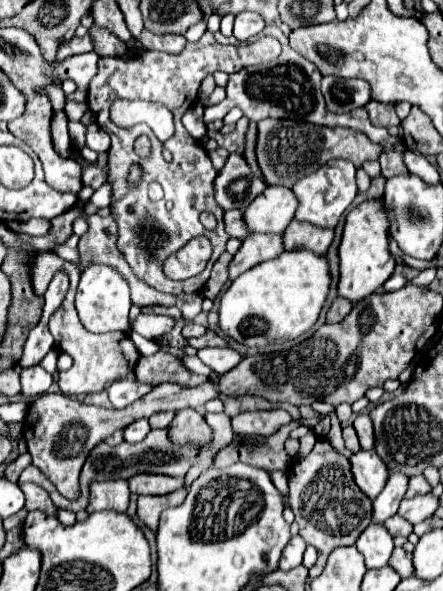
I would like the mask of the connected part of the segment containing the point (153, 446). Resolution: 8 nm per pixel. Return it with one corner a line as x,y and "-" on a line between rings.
168,427
166,429
152,429
148,433
148,437
144,441
140,441
140,443
126,443
124,441
124,443
120,443
116,447
110,447
106,443
98,443
90,451
90,455
88,455
88,459
86,459
86,463
82,467
82,473
80,473
80,497
74,499
74,501
68,501
66,497
62,497
58,493
58,489
54,487
54,483
48,477
44,477
44,473
38,467
34,467
34,465
30,465
30,467
26,467
22,471
20,483
36,483
36,485
44,487
50,493
50,499
54,501
56,507
64,507
64,509
70,509
70,511
78,513
78,511
86,509
86,505
88,505
88,485
90,485
92,479
100,479
100,481
118,479
118,477
130,479
132,475
138,475
138,473
160,473
160,475
184,477
186,471
192,467
194,459
198,457
198,451
200,451
200,445
194,445
194,443
190,443
190,445
172,443
168,439

